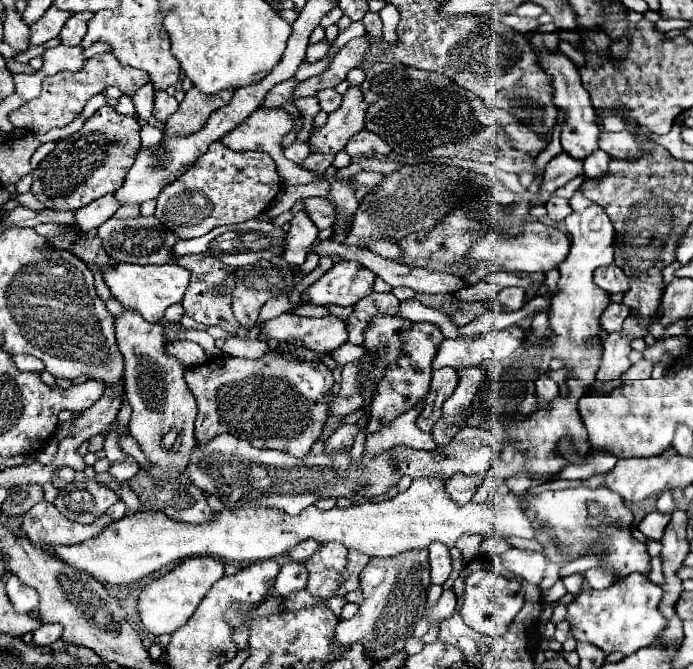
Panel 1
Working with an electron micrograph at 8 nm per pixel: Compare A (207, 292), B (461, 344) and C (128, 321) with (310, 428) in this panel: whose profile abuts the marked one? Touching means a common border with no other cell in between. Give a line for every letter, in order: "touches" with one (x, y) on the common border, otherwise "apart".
A: apart
B: apart
C: touches (195, 402)

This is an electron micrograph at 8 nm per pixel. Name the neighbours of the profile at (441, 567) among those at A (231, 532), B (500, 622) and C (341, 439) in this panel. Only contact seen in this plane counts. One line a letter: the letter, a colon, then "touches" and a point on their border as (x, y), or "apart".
A: touches (440, 543)
B: apart
C: apart

